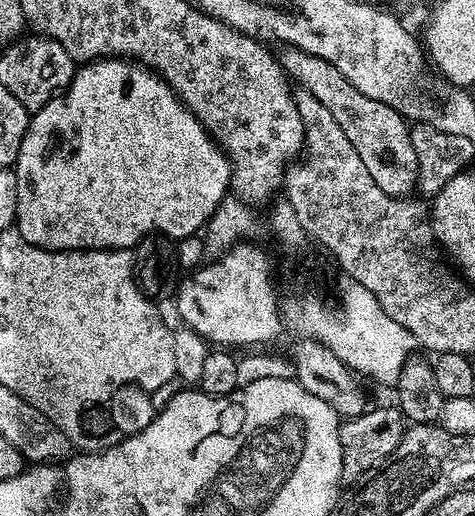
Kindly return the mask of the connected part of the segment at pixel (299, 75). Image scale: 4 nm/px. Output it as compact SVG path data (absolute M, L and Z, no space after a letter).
M289 46L281 51L280 63L287 77L295 79L299 87L308 90L312 98L318 99L331 112L332 118L340 122L340 130L348 134L348 142L356 146L356 154L364 158L364 166L368 166L368 174L372 174L380 190L389 196L409 197L418 187L418 163L410 137L411 125L406 124L405 118L398 113L399 109L356 90L356 86L352 86L352 82L348 82L332 62L324 62L324 58L316 58Z

